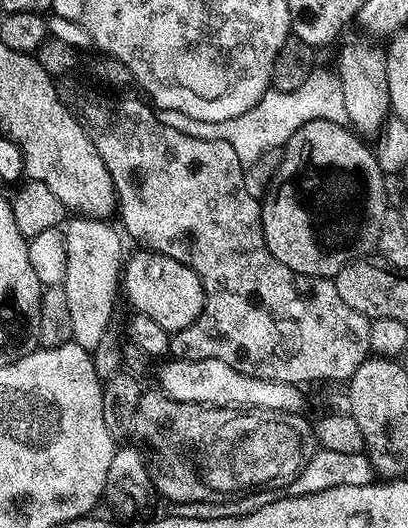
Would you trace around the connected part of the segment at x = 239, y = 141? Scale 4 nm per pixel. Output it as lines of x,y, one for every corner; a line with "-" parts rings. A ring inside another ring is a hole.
313,71
300,88
290,92
282,92
273,88
266,90
264,96
241,116
232,117
224,121
206,121
193,119
184,112
168,110
157,111
158,122
168,124
185,135
200,140
224,140
236,151
244,166
254,163
262,154
272,148
285,147
287,140
299,130
304,123
312,120
331,120
331,122
347,125
345,111
344,90
340,86
335,73

